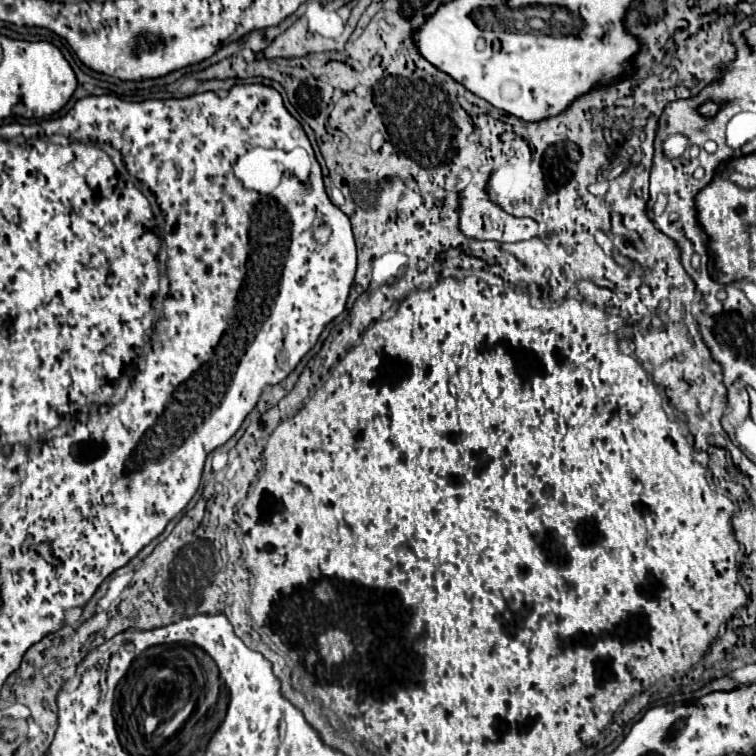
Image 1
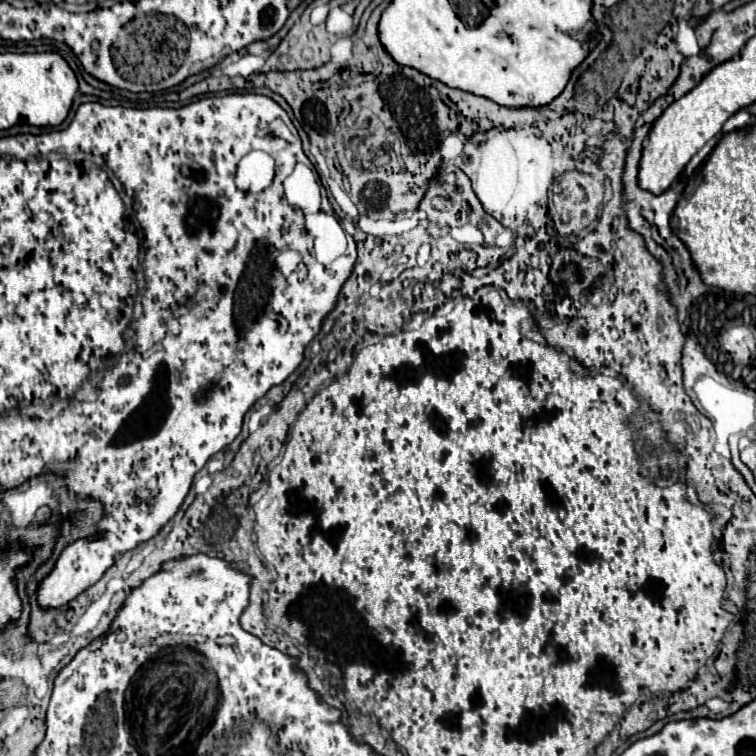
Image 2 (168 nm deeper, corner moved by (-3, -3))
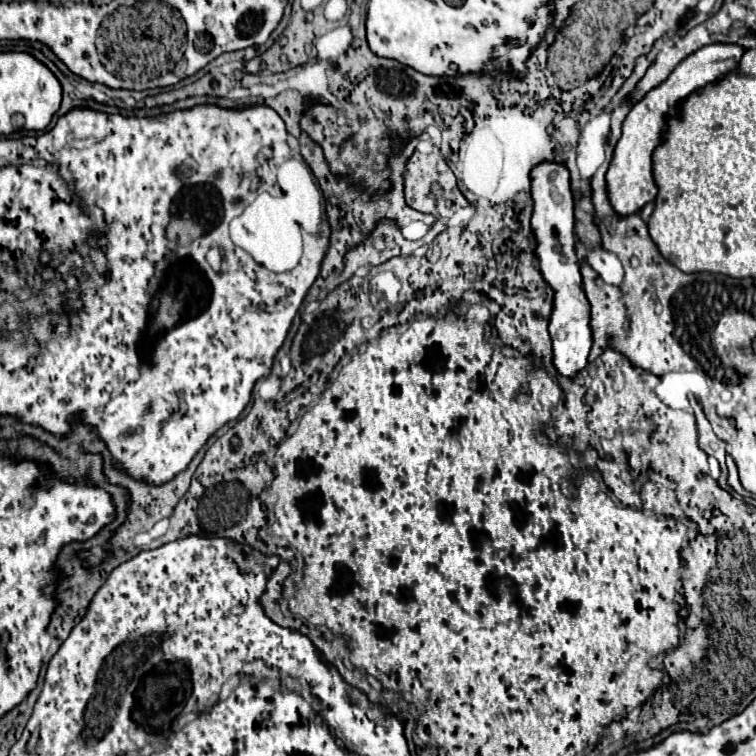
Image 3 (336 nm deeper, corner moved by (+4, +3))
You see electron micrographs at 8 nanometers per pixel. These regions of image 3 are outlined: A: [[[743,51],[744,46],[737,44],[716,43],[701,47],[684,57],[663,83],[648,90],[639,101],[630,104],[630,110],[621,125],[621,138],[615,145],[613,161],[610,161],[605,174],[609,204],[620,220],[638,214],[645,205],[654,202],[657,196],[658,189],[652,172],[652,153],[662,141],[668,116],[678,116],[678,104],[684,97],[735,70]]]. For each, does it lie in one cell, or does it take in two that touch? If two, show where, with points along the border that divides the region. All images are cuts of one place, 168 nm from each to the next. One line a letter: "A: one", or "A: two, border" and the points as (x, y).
A: one

